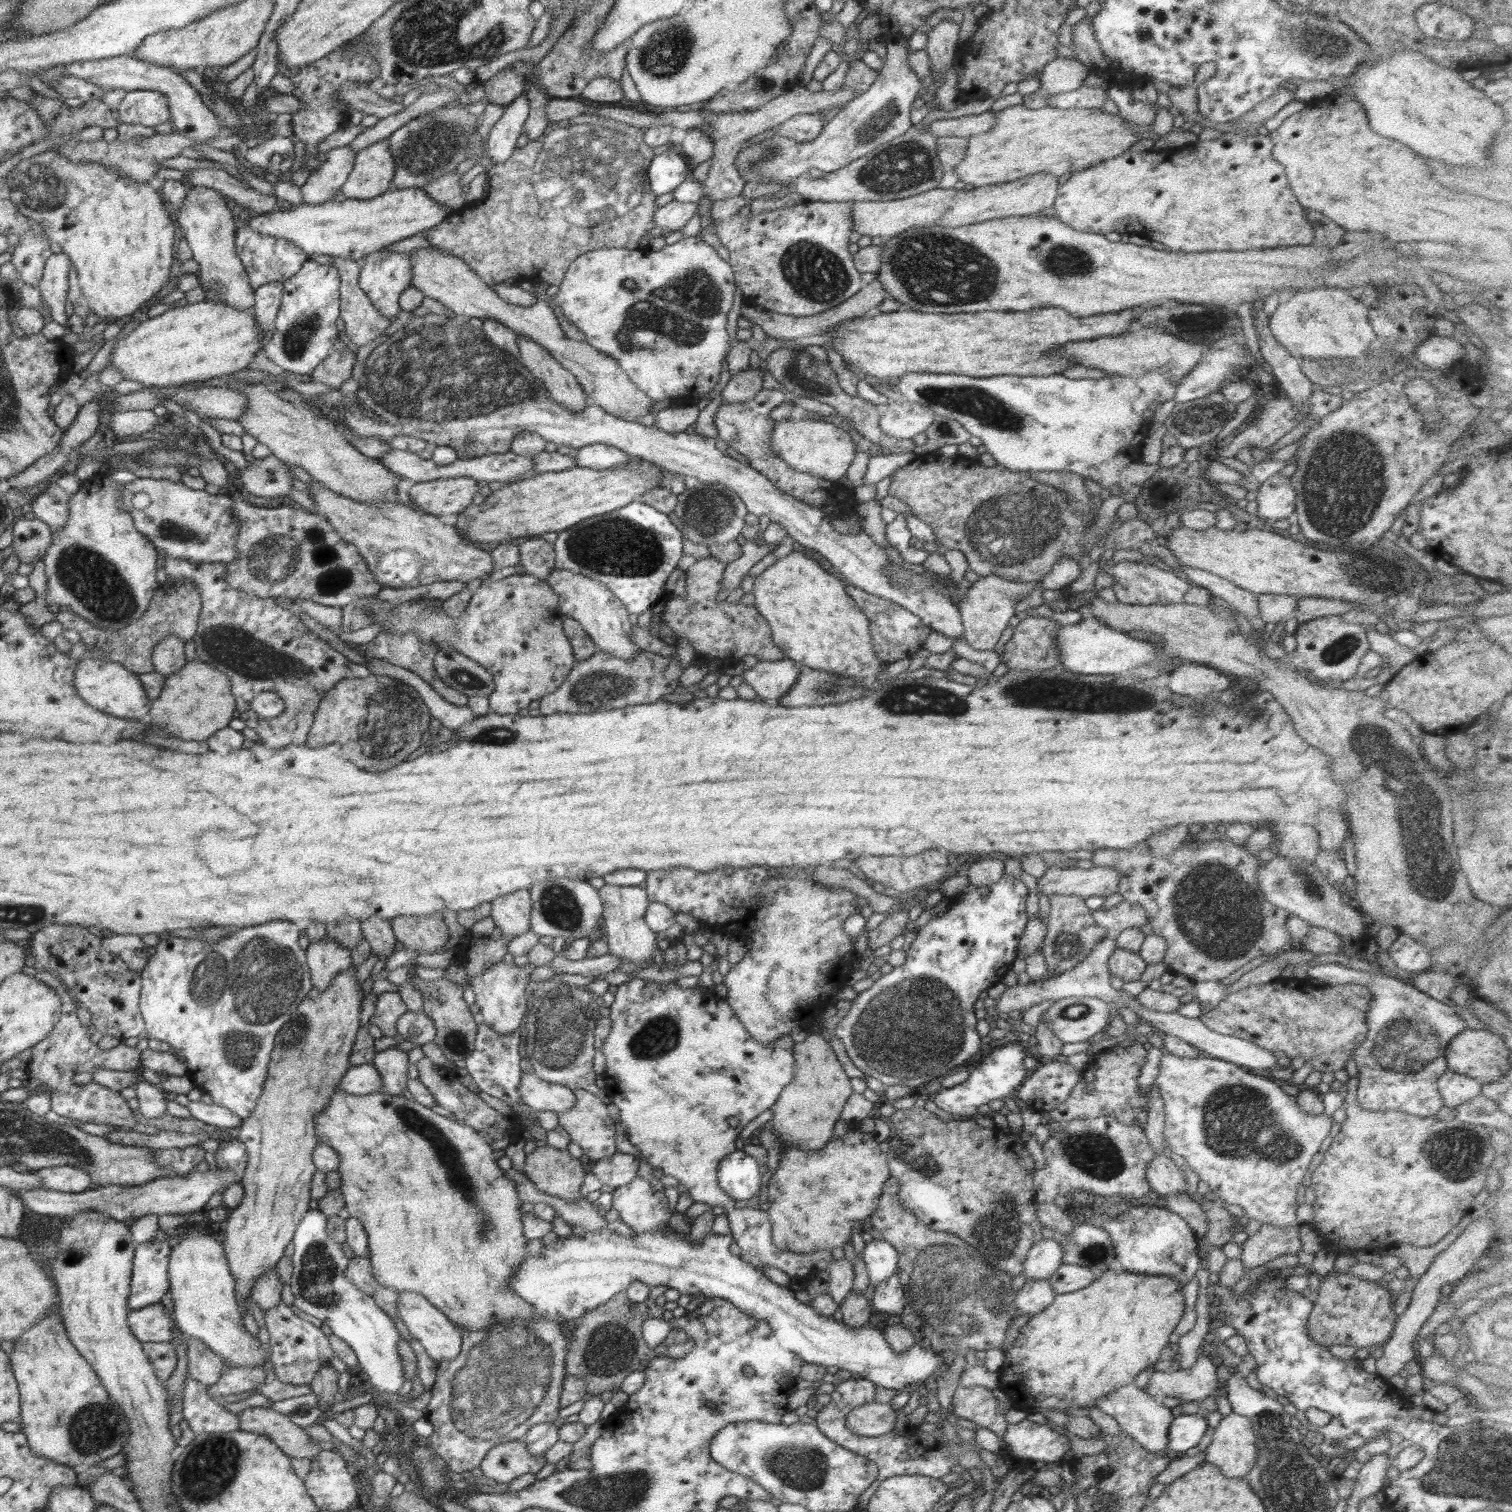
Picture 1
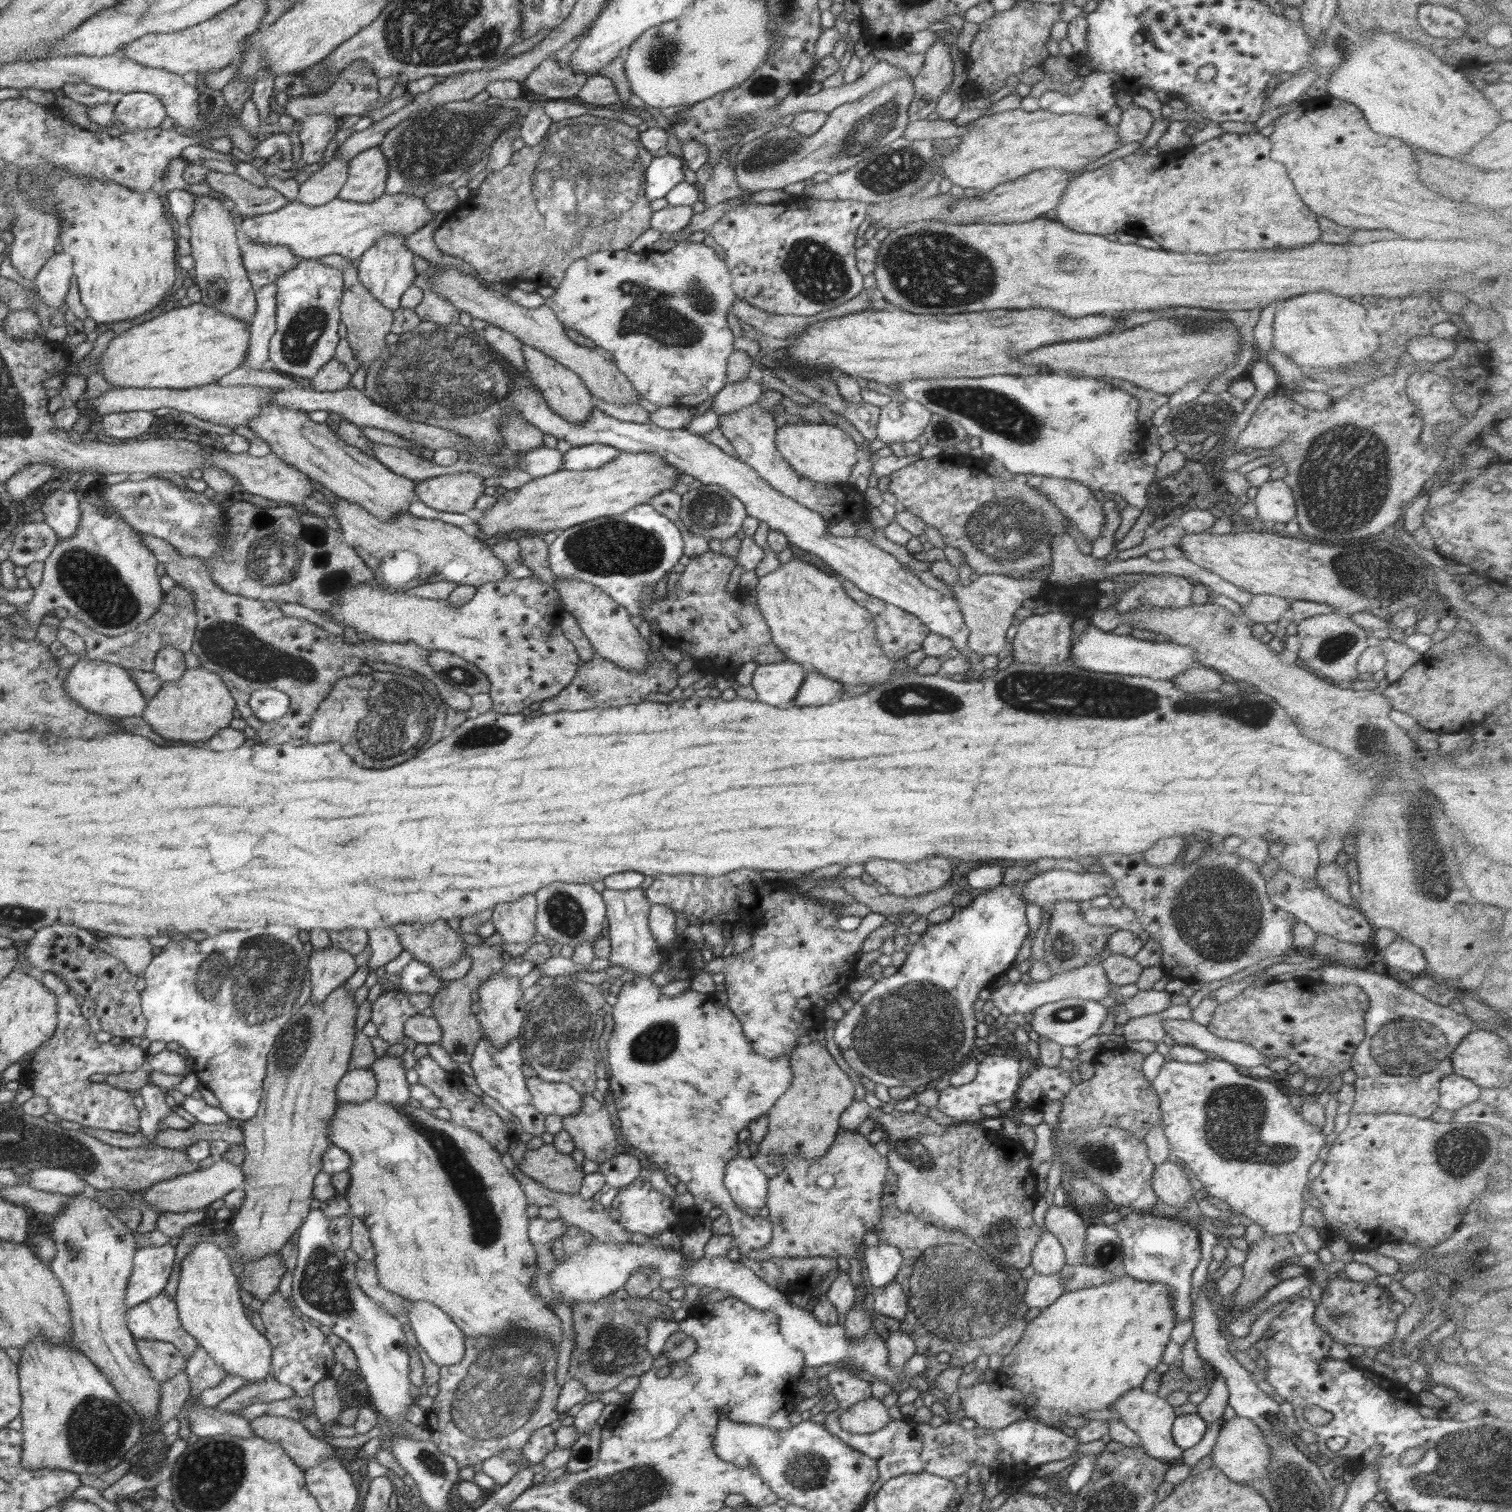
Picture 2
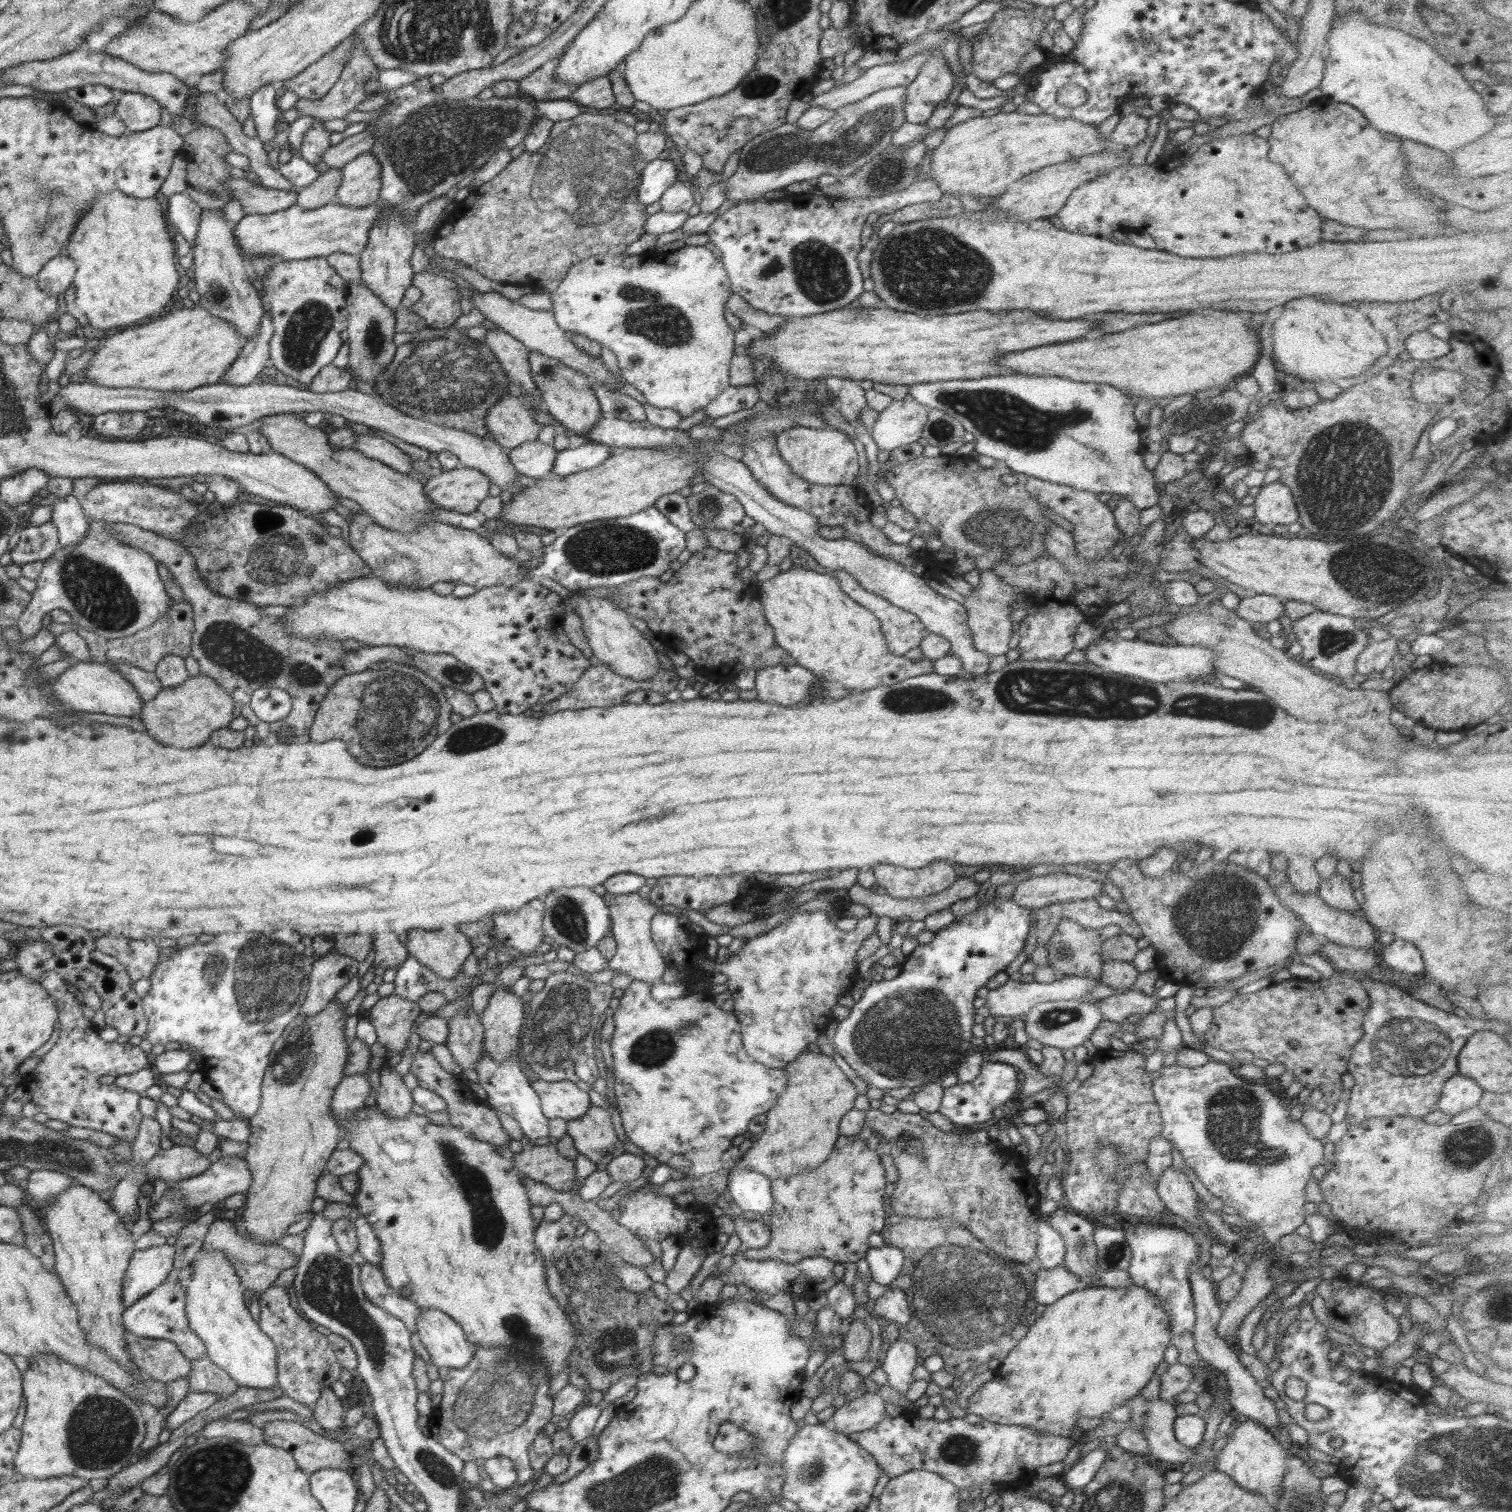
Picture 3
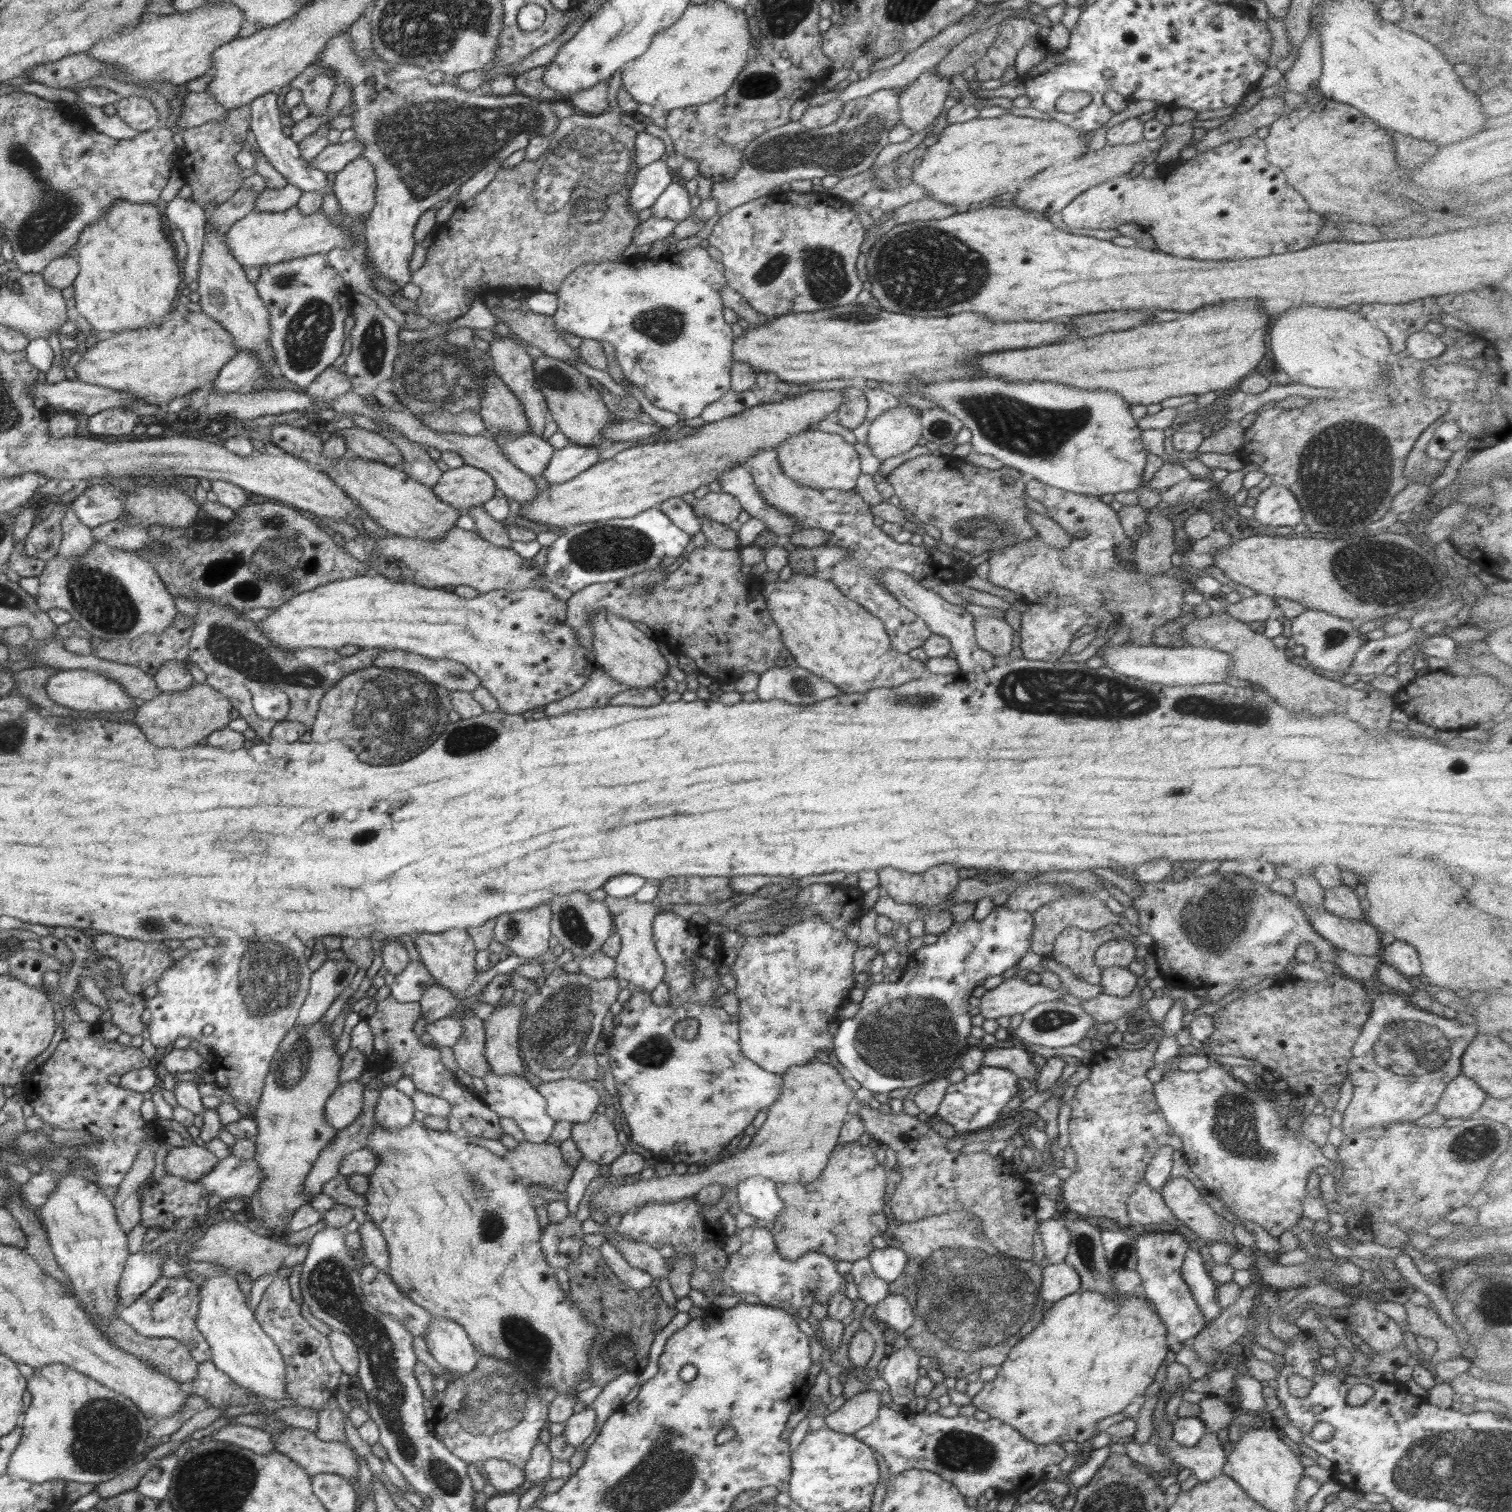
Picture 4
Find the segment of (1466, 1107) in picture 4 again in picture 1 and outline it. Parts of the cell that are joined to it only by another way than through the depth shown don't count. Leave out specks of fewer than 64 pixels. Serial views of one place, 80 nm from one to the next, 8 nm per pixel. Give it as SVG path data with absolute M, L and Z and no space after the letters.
M1451 1070L1441 1074L1436 1084L1444 1104L1450 1108L1456 1108L1463 1102L1481 1094L1481 1084L1475 1078Z

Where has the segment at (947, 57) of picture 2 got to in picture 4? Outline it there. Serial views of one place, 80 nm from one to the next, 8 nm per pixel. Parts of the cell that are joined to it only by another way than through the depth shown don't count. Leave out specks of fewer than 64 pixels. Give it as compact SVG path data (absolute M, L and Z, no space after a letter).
M934 69L925 70L903 93L899 94L899 122L904 123L913 134L924 130L944 110L944 102L952 86L950 80L937 75Z

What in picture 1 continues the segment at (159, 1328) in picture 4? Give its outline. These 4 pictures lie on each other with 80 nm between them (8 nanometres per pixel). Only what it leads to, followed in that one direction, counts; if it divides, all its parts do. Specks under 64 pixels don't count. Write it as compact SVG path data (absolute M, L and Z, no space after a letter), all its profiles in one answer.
M162 1303L128 1311L128 1326L140 1342L171 1342L173 1318Z

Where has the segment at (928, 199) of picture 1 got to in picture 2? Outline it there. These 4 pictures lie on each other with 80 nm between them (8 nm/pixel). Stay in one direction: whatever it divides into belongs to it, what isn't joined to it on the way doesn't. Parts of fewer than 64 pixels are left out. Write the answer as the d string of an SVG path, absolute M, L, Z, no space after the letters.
M1044 168L1040 170L1032 171L1025 174L1023 177L1018 177L1016 180L1002 183L1000 186L996 186L994 190L988 191L988 194L978 192L978 196L973 198L956 198L952 197L950 193L936 194L928 200L912 200L912 202L903 202L900 206L872 206L868 209L868 215L872 217L872 224L879 229L888 229L888 231L894 231L898 228L910 225L912 223L918 223L921 221L940 221L948 224L968 224L968 222L976 223L1020 223L1034 221L1036 218L1044 216L1052 216L1064 194L1064 188L1068 186L1068 183L1076 176L1072 176L1072 171L1062 170L1061 168Z

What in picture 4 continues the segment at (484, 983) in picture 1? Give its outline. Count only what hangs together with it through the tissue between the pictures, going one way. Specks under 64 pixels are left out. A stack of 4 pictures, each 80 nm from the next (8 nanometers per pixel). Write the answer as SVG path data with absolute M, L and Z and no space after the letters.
M513 1003L495 1004L494 1010L483 1023L485 1028L485 1057L489 1068L499 1075L523 1075L518 1033L523 1008Z

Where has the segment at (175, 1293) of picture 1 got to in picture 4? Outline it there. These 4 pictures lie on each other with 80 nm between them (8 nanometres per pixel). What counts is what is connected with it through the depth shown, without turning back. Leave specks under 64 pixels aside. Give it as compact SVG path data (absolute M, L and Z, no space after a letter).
M208 1275L200 1286L196 1328L211 1346L211 1361L236 1384L264 1398L287 1398L284 1359L275 1342L262 1330L248 1307L236 1277Z

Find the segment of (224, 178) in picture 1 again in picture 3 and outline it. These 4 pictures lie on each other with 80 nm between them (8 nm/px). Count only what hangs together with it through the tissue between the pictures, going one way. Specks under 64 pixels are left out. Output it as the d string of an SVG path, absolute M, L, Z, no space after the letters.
M230 177L226 187L232 189L232 199L240 201L246 215L271 214L287 210L296 205L298 190L280 191L265 188L264 186L252 186L248 179Z

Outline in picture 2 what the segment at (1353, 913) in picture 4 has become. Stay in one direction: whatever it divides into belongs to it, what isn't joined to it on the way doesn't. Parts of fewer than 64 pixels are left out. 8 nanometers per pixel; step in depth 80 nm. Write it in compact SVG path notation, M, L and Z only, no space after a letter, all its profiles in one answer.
M1336 862L1327 865L1319 864L1315 878L1331 899L1346 906L1356 905L1356 901L1349 893L1350 880L1347 872Z

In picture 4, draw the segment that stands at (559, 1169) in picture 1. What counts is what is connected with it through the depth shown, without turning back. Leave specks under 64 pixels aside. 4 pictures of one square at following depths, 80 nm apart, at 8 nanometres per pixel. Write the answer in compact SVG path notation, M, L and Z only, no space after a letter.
M524 1140L514 1150L508 1150L503 1160L510 1164L514 1174L526 1184L542 1185L557 1192L565 1193L573 1176L573 1168L562 1159L556 1143L533 1143Z

